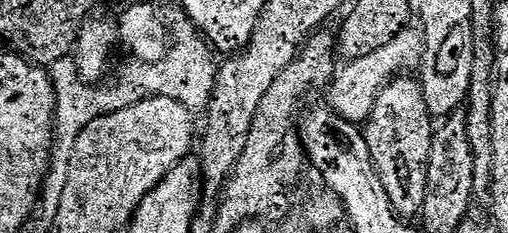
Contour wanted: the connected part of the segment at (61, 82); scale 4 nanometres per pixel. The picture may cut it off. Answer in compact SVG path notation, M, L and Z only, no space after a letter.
M181 33L176 36L170 50L158 63L129 63L120 68L114 82L96 83L87 81L77 68L76 58L66 57L51 64L53 92L57 98L57 117L55 120L55 138L49 161L49 172L45 174L43 188L43 207L49 213L56 212L61 203L63 191L67 189L69 168L73 165L75 141L79 141L79 133L85 131L91 121L104 115L115 113L119 109L127 109L144 99L152 99L155 95L171 97L185 104L194 113L204 112L213 100L213 91L217 85L218 60L213 47L200 34Z

